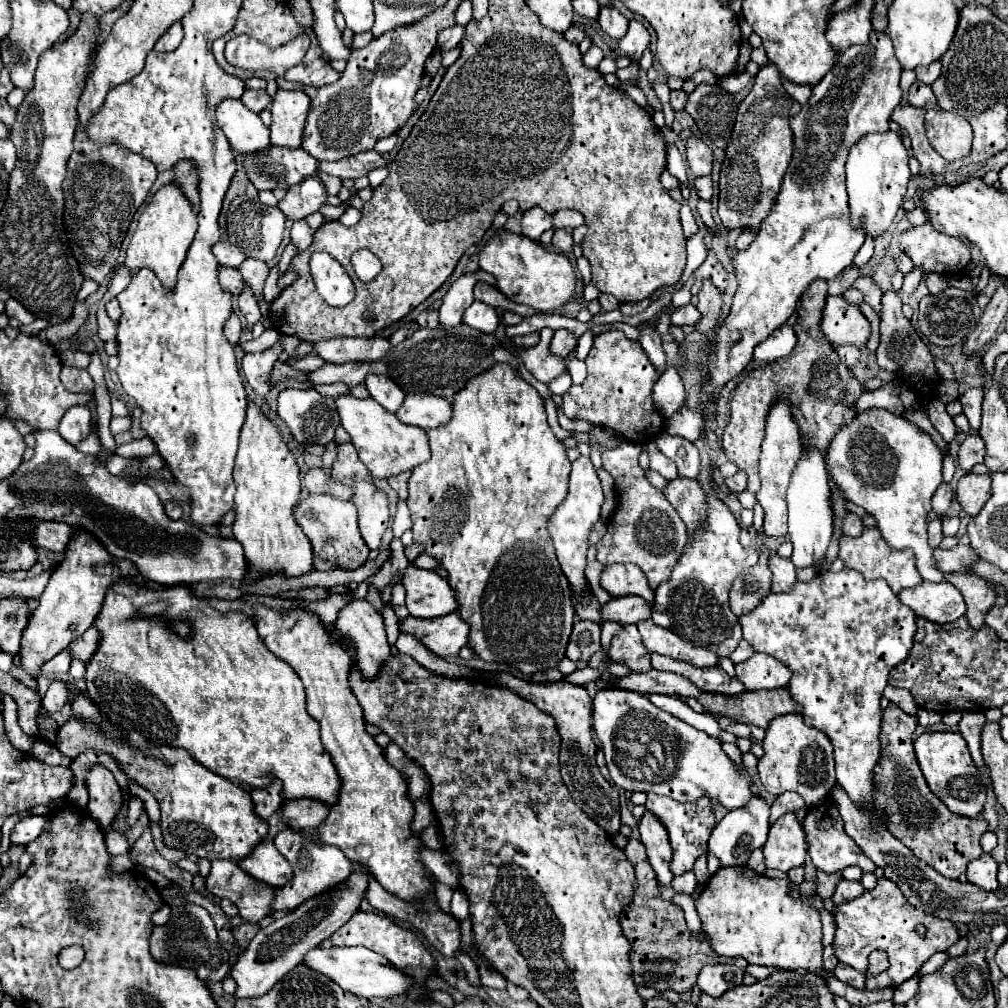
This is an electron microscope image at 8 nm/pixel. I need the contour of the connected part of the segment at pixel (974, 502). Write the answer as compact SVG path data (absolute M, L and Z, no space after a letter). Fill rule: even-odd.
M966 473L956 487L956 499L960 507L970 515L978 515L982 505L990 499L990 475Z

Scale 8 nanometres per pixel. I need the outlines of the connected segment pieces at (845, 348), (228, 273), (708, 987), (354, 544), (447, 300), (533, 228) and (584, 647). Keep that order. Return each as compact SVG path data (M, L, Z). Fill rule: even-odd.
M836 345L834 349L836 349L836 353L838 353L838 357L840 357L842 363L846 363L848 367L858 365L858 361L860 361L858 347L854 347L854 345Z
M220 267L220 285L230 291L232 295L240 295L244 291L244 279L238 269L226 269Z
M728 963L706 965L698 975L698 987L708 995L718 997L726 993L726 989L734 989L736 985L742 985L742 977L744 977L744 971L738 969L736 965L728 965Z
M308 495L296 507L296 521L310 539L316 555L324 551L332 561L336 561L338 567L348 571L354 571L368 561L370 549L362 541L362 535L358 533L358 519L352 501L342 501L330 495Z
M478 269L474 273L466 273L462 277L458 277L446 291L446 295L442 297L442 307L440 307L440 325L444 327L454 327L462 323L462 315L466 311L466 307L472 305L474 295L472 295L472 287L478 281L486 281L494 285L494 277L490 277L486 271Z
M530 209L522 215L522 233L534 241L538 241L540 235L550 227L552 227L552 217L542 209Z
M578 621L572 629L572 637L566 649L566 657L572 661L588 661L600 649L600 625L594 621Z

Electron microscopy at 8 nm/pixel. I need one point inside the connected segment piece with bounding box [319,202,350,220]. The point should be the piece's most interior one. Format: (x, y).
(334, 213)

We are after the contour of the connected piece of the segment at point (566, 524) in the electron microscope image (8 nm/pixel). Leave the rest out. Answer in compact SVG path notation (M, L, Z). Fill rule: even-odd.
M590 457L576 459L572 463L572 471L570 471L568 497L562 501L562 505L552 515L548 529L550 529L552 541L554 541L554 549L556 549L556 557L560 561L560 567L566 573L570 585L580 593L580 603L588 603L588 595L584 593L584 583L586 583L584 565L586 565L588 533L590 533L590 527L600 519L602 503L604 503L604 495L602 495L600 479L596 475L596 469L594 469Z

